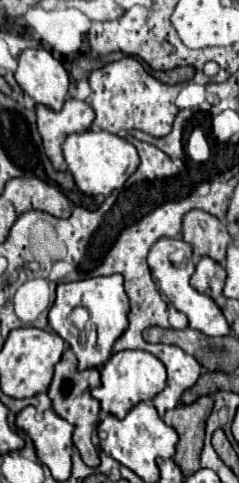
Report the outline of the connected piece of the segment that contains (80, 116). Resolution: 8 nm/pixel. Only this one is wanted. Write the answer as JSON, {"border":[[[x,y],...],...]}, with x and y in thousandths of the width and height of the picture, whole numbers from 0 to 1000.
{"border":[[[280,205],[255,230],[222,230],[188,217],[146,222],[155,234],[155,267],[180,288],[180,304],[197,325],[213,329],[238,354],[272,354],[272,329],[255,317],[255,296],[297,275],[347,275],[381,263],[397,234],[356,209]]]}

